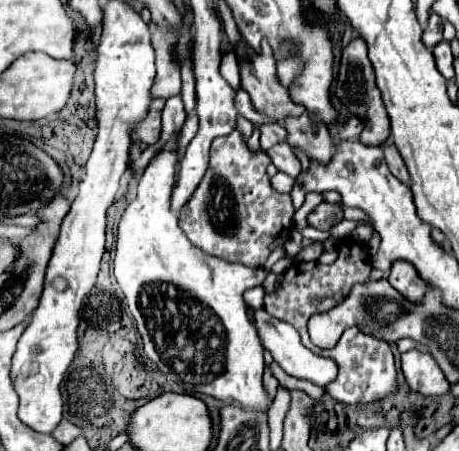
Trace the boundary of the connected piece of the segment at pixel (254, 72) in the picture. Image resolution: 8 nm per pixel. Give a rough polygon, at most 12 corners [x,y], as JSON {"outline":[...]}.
{"outline":[[268,42],[248,48],[240,88],[254,108],[278,124],[302,116],[276,78]]}

